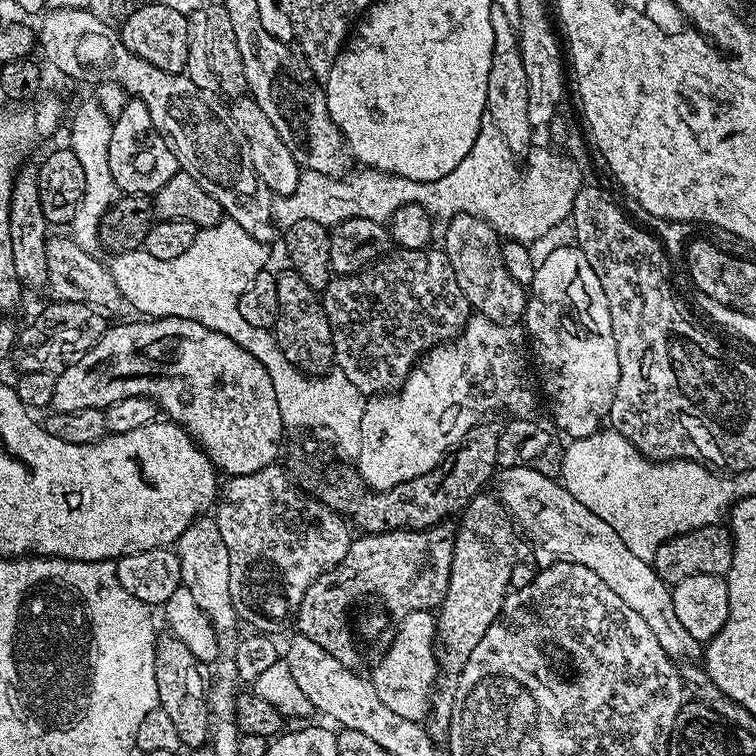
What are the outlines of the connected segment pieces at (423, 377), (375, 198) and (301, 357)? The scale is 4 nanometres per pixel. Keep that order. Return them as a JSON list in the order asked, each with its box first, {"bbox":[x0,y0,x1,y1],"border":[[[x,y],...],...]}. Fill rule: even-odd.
[{"bbox":[354,342,480,492],"border":[[[441,342],[420,357],[398,391],[377,394],[365,403],[360,453],[354,458],[354,467],[369,488],[384,492],[434,470],[446,453],[480,423],[476,419],[476,396],[468,396],[468,388],[476,388],[480,380],[460,380],[460,364],[468,364],[464,344],[449,348]]]},{"bbox":[273,170,408,226],"border":[[[364,170],[361,173],[361,176],[352,176],[349,180],[339,180],[336,174],[301,171],[298,188],[289,196],[281,196],[273,203],[273,221],[280,226],[303,220],[331,226],[346,222],[346,218],[370,218],[379,224],[391,221],[392,215],[408,204],[404,197],[404,178],[375,170]]]},{"bbox":[274,266,336,374],"border":[[[284,266],[281,272],[275,273],[276,285],[278,286],[278,318],[274,325],[274,335],[282,354],[299,372],[309,374],[323,374],[333,367],[336,355],[334,354],[334,342],[332,341],[332,331],[330,322],[324,313],[324,305],[321,297],[313,292],[306,282],[302,282],[299,274],[290,266]]]}]

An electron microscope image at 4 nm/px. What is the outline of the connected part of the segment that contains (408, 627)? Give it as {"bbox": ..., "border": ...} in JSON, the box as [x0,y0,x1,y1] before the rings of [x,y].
{"bbox":[370,611,438,721],"border":[[[431,611],[401,616],[391,636],[392,645],[385,650],[384,657],[373,666],[370,673],[374,694],[378,694],[386,707],[401,718],[423,721],[430,712],[428,691],[432,688],[432,679],[438,676],[436,616]]]}

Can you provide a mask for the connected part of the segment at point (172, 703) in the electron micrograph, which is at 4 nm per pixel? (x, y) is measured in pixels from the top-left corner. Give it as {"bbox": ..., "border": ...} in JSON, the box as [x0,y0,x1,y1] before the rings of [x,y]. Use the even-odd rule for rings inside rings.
{"bbox":[154,634,210,750],"border":[[[164,634],[156,641],[154,678],[158,690],[158,706],[166,710],[166,715],[174,722],[181,745],[188,750],[205,747],[210,740],[209,665],[203,660],[194,658],[194,654],[190,654],[184,642],[178,642],[171,634]]]}

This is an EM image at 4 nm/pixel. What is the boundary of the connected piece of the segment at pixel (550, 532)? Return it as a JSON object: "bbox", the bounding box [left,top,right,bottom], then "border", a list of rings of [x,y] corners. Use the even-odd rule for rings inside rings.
{"bbox":[495,462,701,662],"border":[[[521,462],[501,467],[495,473],[495,484],[495,495],[500,497],[501,504],[513,521],[521,529],[524,527],[528,531],[529,538],[545,544],[552,555],[550,557],[586,566],[598,574],[630,609],[638,613],[646,626],[654,630],[654,638],[658,638],[661,652],[671,656],[676,662],[696,662],[701,659],[701,641],[690,638],[690,634],[686,634],[682,627],[682,622],[678,622],[671,587],[665,584],[649,561],[638,558],[638,554],[626,547],[626,542],[618,538],[614,526],[602,522],[602,518],[598,518],[594,510],[586,510],[586,506],[582,506],[582,502],[578,502],[578,498],[574,498],[574,494],[570,494],[570,490],[566,490],[559,479]]]}

